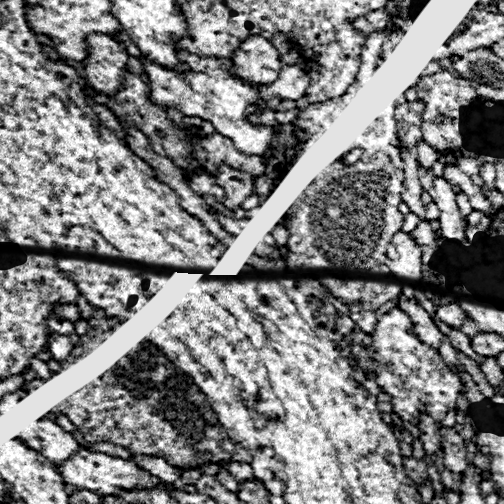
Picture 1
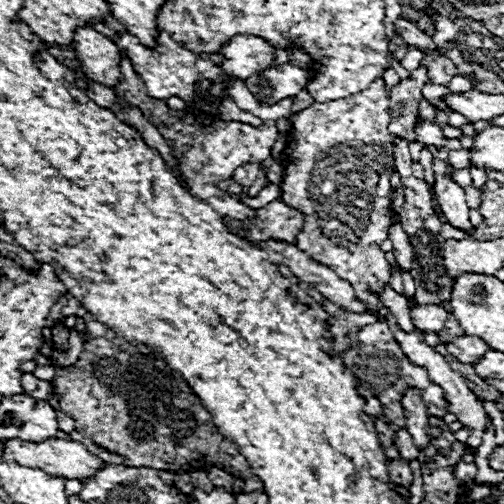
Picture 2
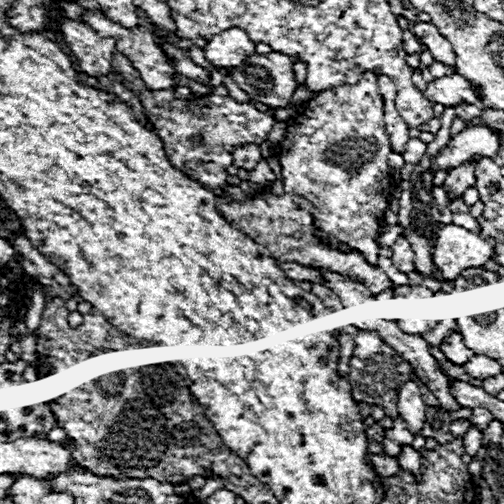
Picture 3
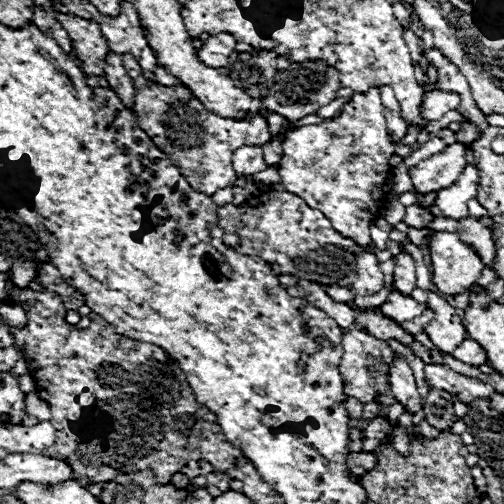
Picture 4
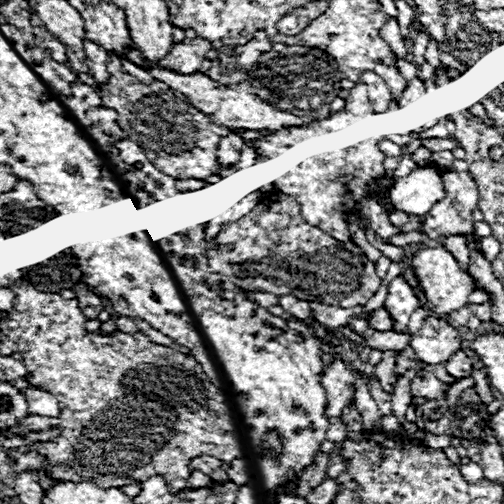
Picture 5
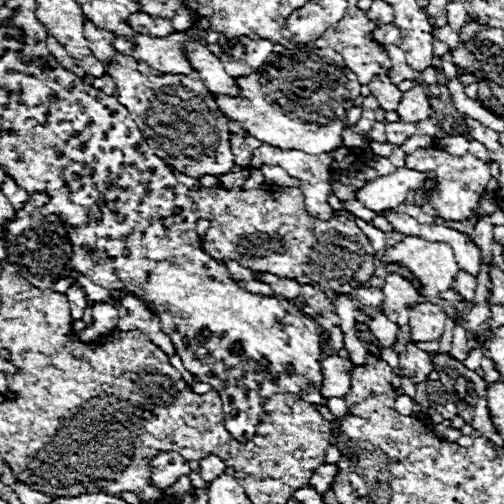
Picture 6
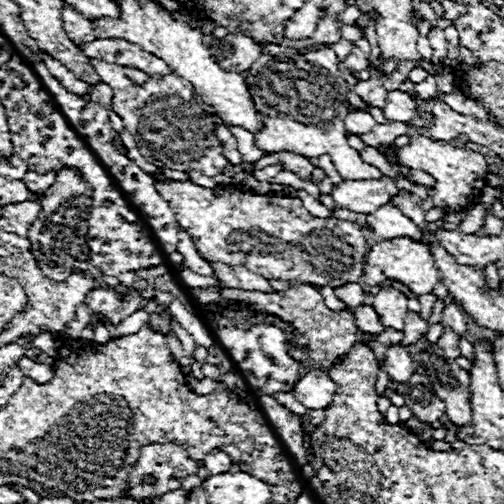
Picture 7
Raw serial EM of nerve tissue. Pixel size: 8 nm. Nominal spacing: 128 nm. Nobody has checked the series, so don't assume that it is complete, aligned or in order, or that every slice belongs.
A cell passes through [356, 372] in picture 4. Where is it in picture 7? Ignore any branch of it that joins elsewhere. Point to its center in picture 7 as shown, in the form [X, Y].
[315, 390]

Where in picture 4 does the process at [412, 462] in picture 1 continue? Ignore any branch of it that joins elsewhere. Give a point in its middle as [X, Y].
[358, 463]

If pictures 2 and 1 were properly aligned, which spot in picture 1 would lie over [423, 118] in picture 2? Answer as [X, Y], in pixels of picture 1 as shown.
[431, 143]

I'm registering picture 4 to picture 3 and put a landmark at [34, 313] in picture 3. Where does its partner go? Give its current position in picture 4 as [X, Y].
[37, 322]

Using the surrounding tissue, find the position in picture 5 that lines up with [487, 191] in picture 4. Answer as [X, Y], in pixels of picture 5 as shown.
[482, 202]

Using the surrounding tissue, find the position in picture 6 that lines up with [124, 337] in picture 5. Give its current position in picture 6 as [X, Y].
[106, 332]

